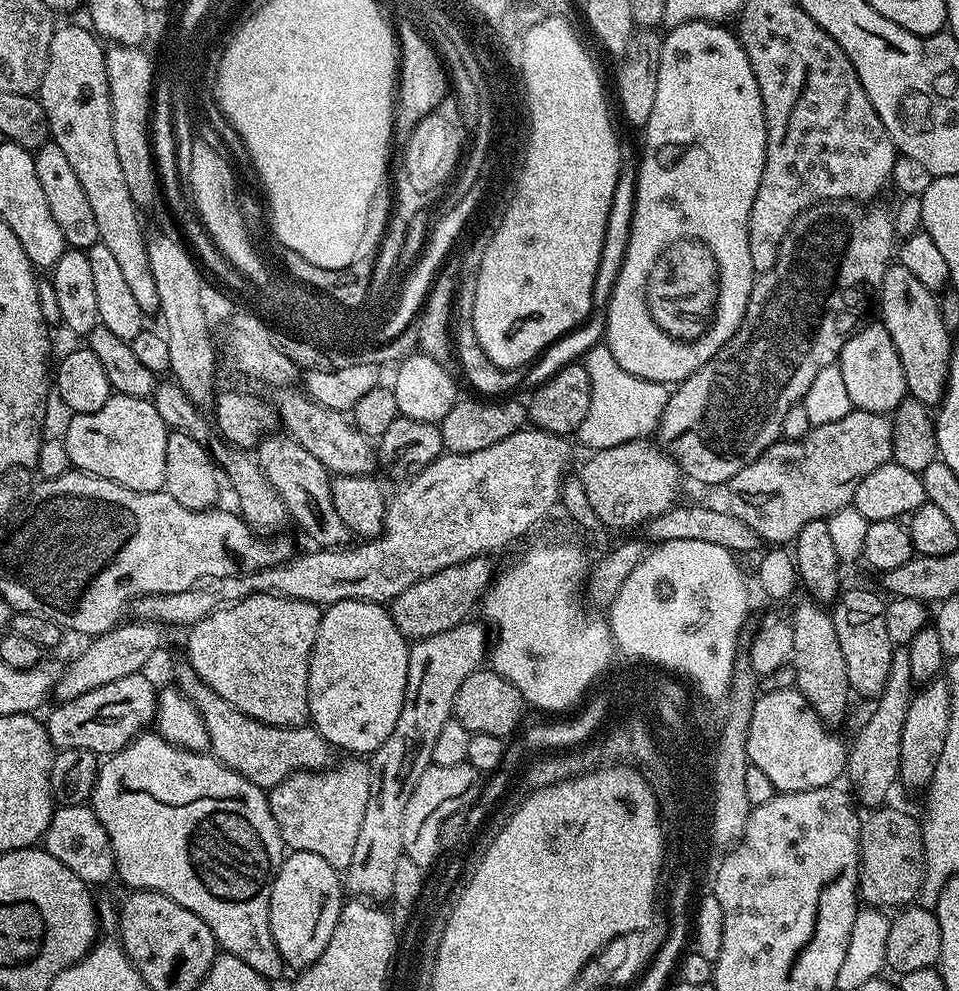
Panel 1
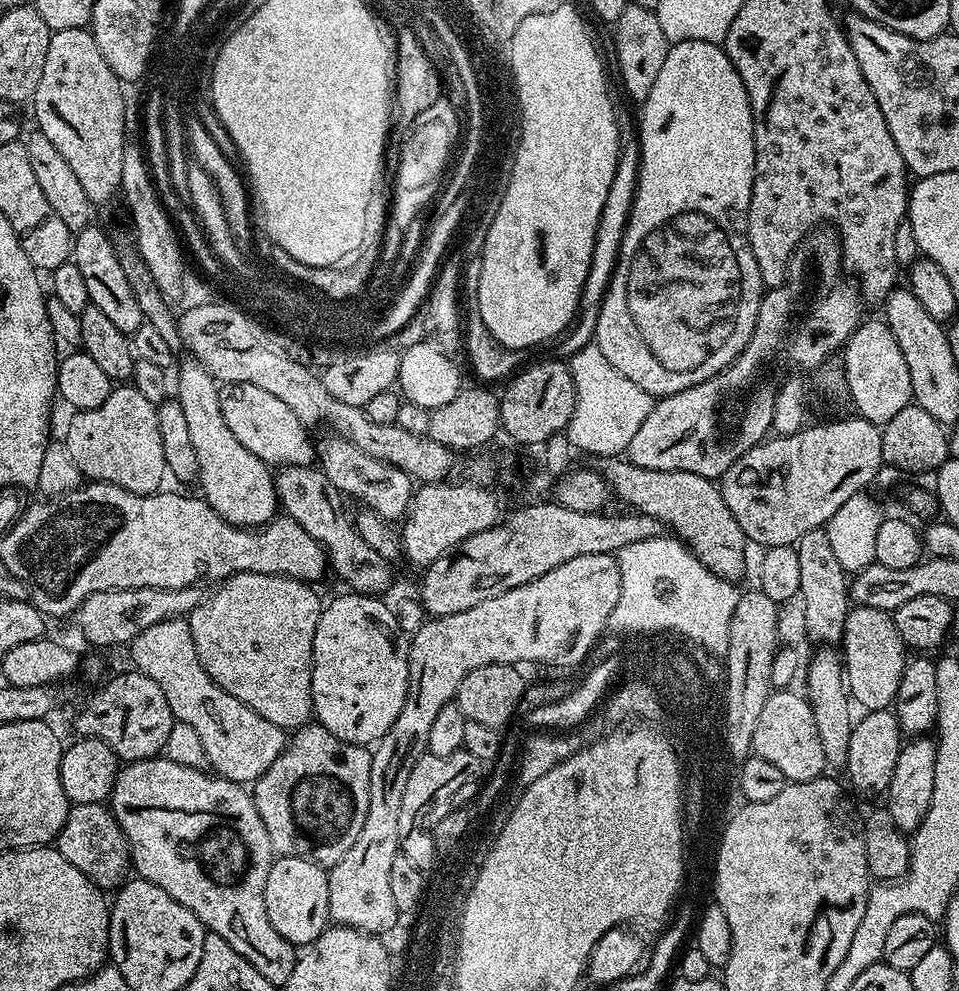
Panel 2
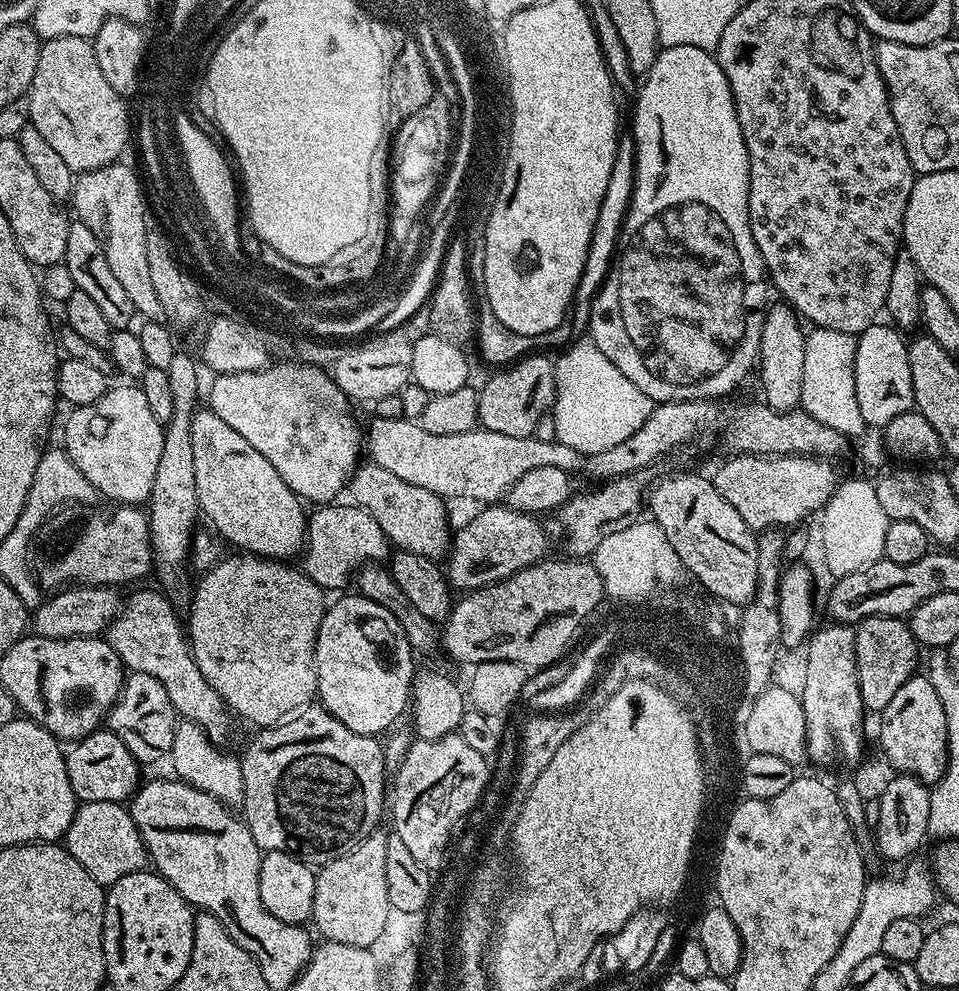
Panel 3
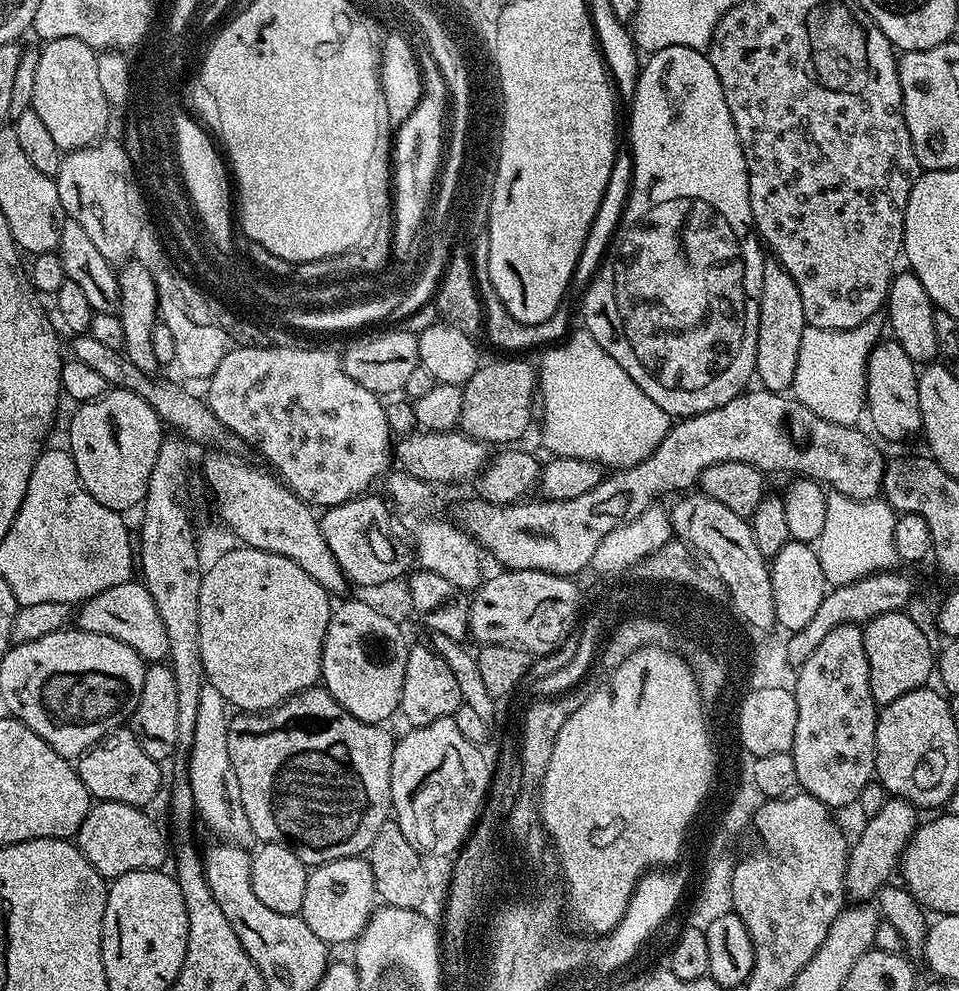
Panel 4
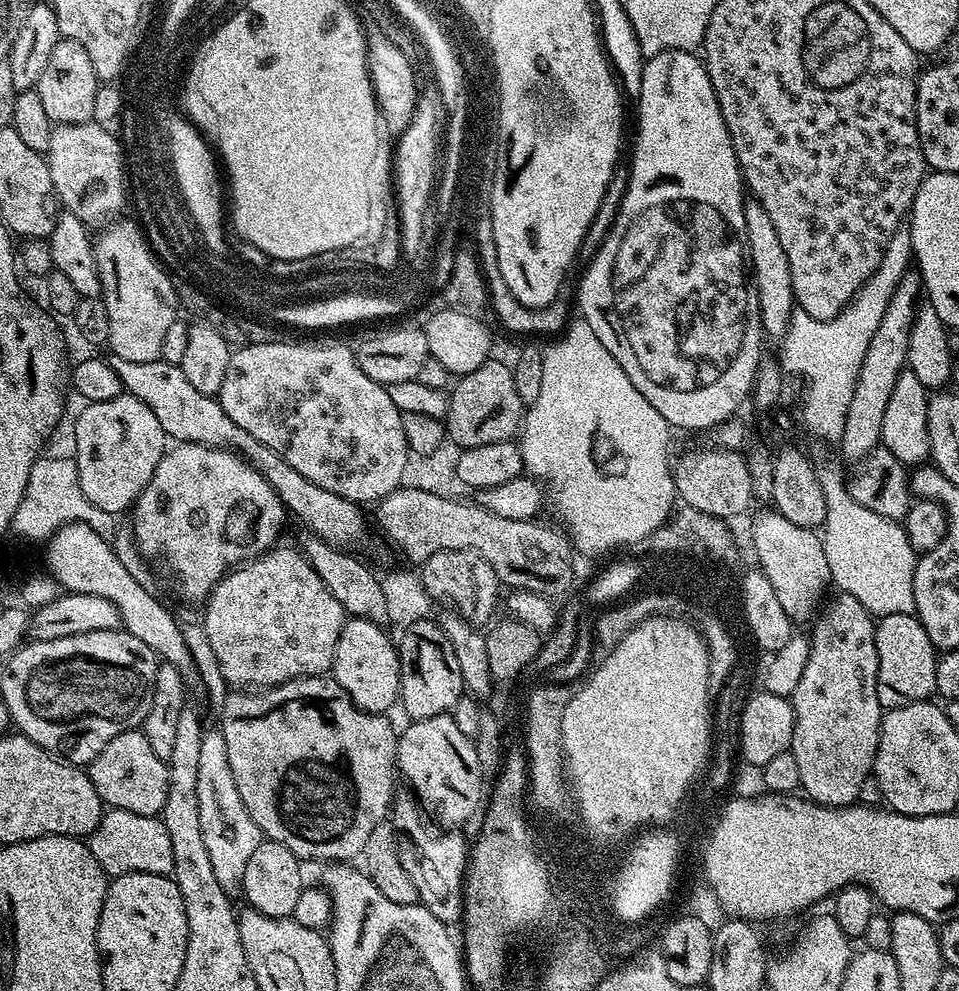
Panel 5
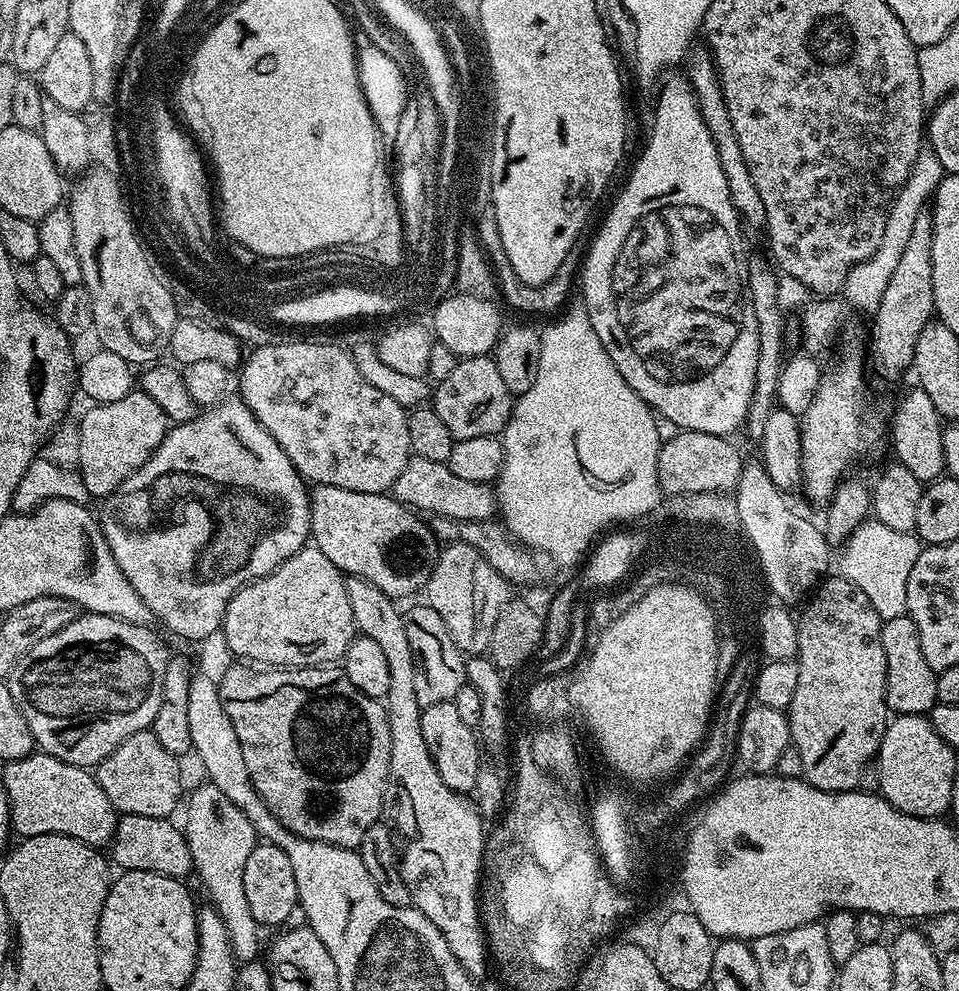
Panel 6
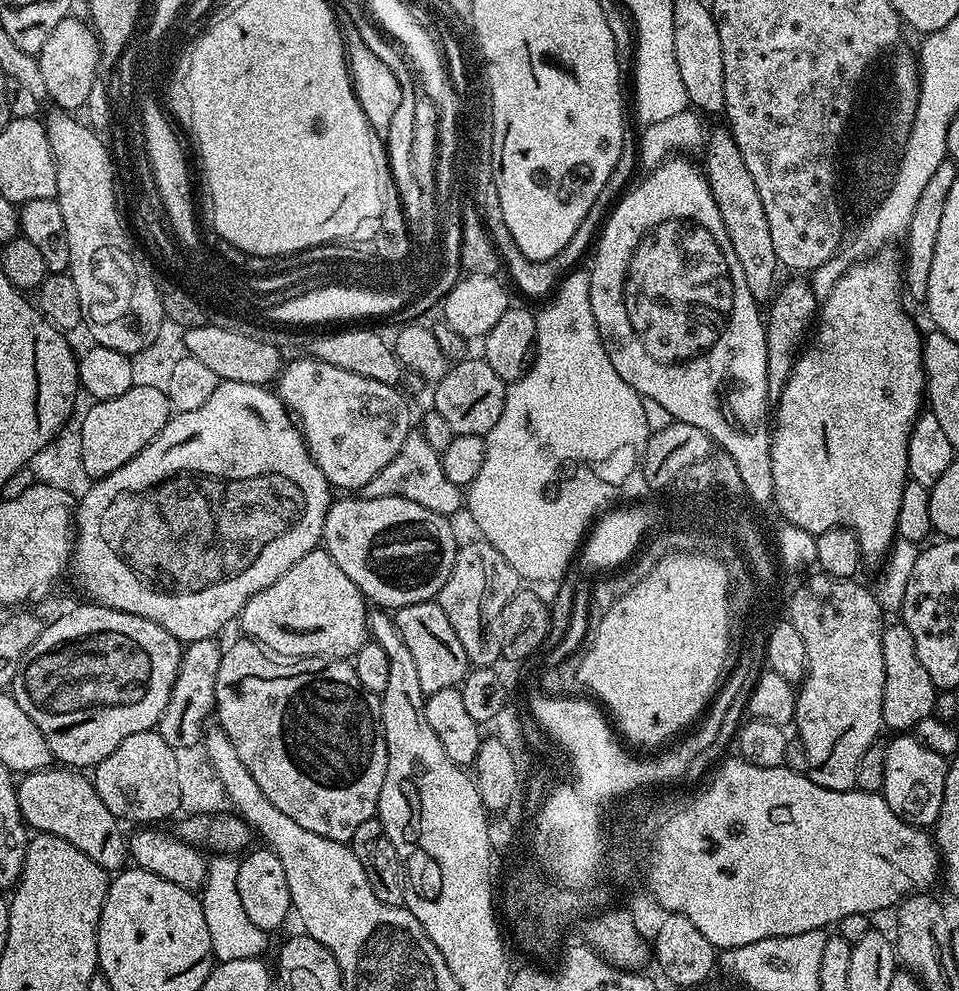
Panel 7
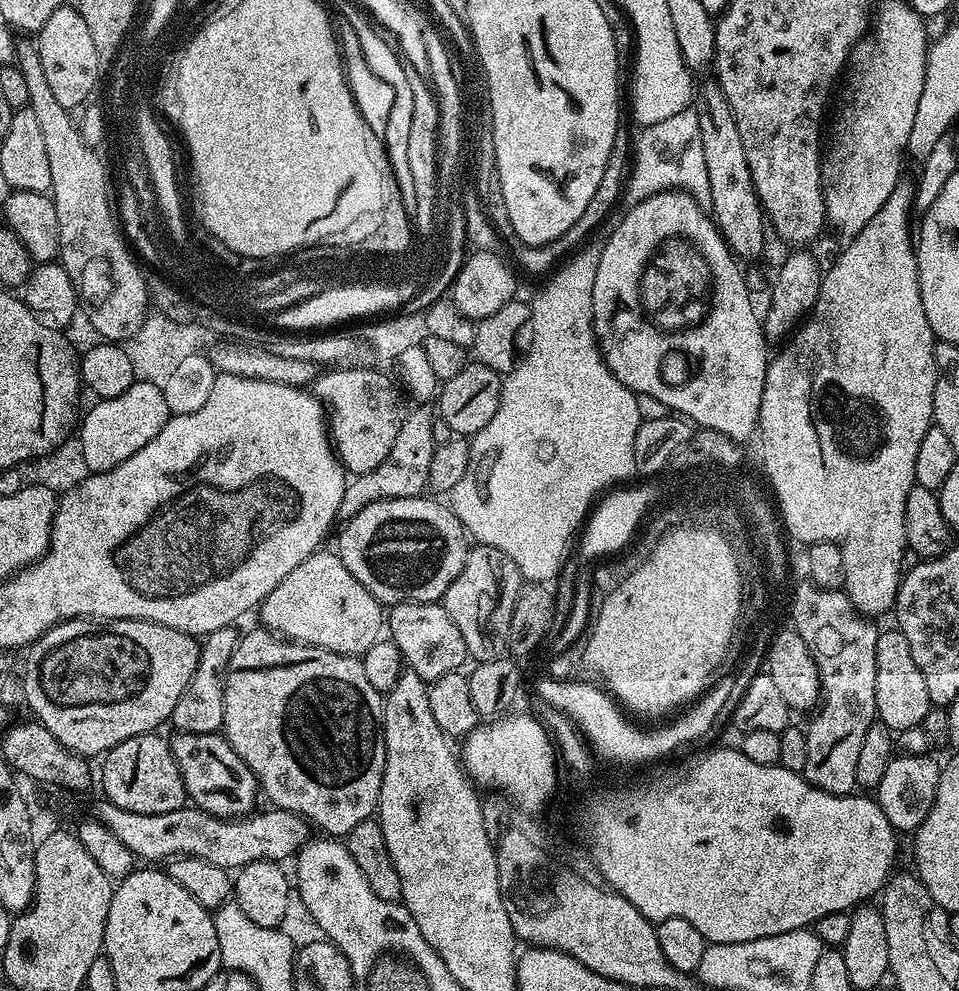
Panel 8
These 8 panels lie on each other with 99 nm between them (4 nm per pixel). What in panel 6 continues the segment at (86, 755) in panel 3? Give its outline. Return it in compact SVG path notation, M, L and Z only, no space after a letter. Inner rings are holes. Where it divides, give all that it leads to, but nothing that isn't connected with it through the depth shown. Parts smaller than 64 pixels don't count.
M149 730L126 738L101 764L95 765L94 775L117 813L168 818L180 800L180 763Z

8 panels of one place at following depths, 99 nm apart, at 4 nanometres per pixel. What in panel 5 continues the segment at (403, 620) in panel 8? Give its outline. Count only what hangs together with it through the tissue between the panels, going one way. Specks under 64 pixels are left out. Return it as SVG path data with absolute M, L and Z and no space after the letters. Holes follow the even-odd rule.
M425 618L405 627L398 636L400 653L400 699L409 721L451 713L454 702L465 695L462 672L449 638L435 619Z

